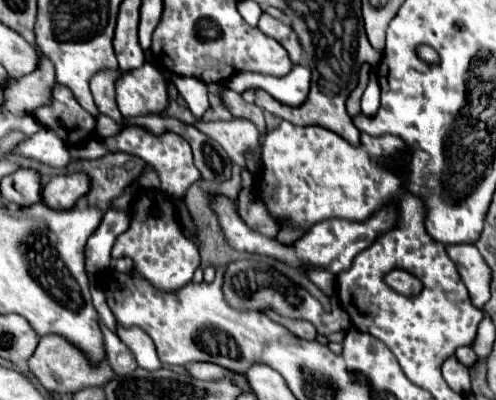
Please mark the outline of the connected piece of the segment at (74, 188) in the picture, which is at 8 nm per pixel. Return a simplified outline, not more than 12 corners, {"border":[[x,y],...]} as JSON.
{"border":[[85,173],[57,175],[43,189],[43,203],[71,209],[89,191]]}

